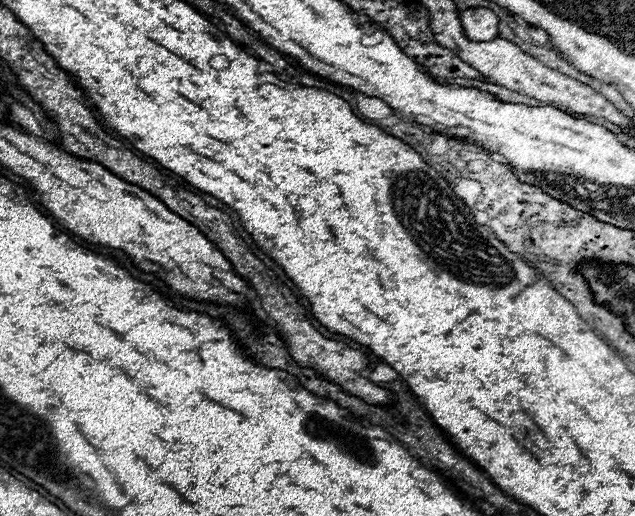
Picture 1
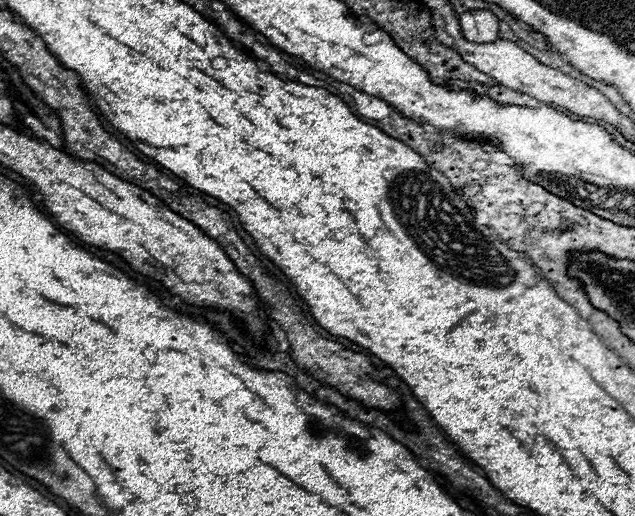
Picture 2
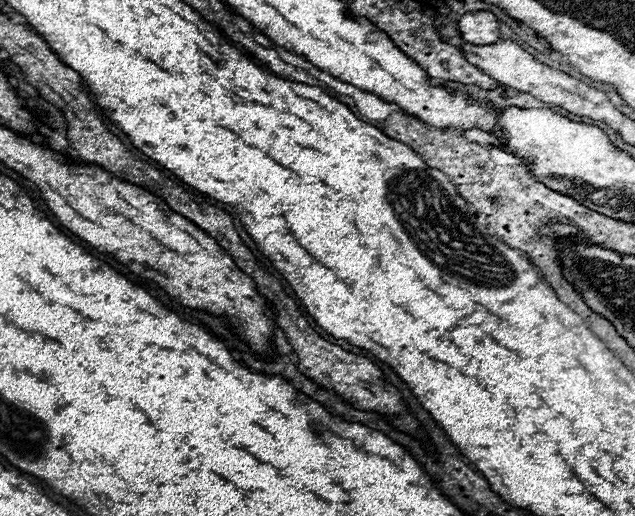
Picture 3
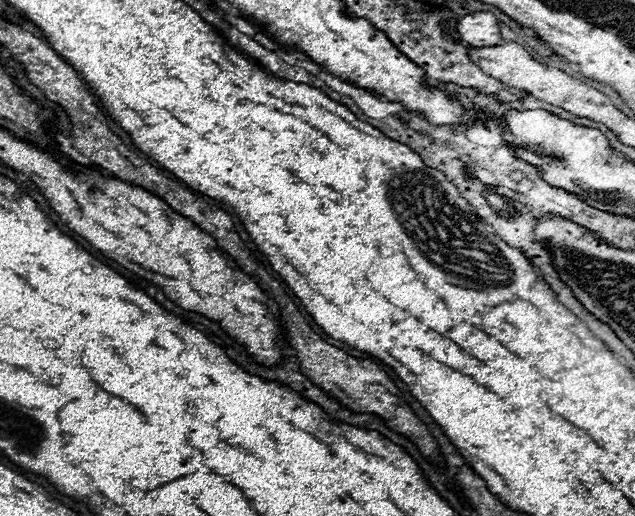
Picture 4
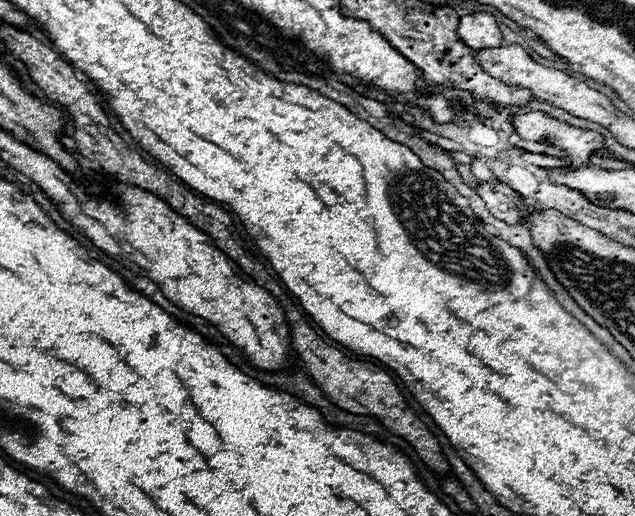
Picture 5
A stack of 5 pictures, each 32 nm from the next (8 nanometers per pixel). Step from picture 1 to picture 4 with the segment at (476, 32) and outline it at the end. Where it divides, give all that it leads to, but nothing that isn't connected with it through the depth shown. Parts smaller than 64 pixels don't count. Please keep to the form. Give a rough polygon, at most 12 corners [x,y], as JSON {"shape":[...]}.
{"shape":[[492,12],[458,20],[458,38],[474,48],[502,42]]}

